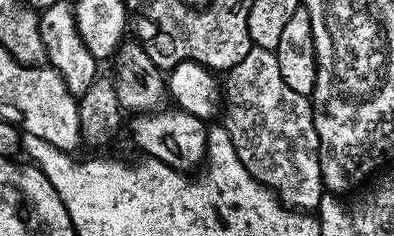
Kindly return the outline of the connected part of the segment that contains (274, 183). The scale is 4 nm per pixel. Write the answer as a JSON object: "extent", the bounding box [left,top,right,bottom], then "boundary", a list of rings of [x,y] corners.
{"extent":[223,46,323,212],"boundary":[[[254,46],[247,52],[247,56],[243,56],[243,60],[239,60],[239,64],[227,71],[223,78],[224,108],[223,125],[231,136],[231,144],[235,144],[239,160],[243,160],[243,168],[251,172],[255,181],[272,190],[280,198],[282,206],[302,212],[316,211],[321,204],[323,187],[321,141],[313,123],[313,103],[306,95],[294,92],[283,81],[283,75],[279,73],[279,60],[274,51]]]}

